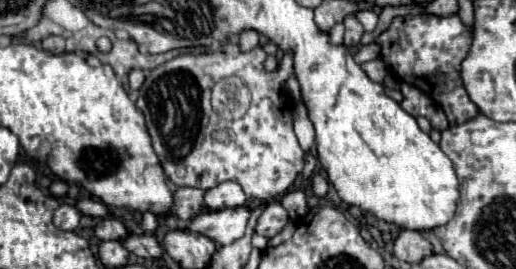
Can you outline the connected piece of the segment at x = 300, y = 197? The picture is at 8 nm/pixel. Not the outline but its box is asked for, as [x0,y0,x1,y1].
[281,189,309,222]

